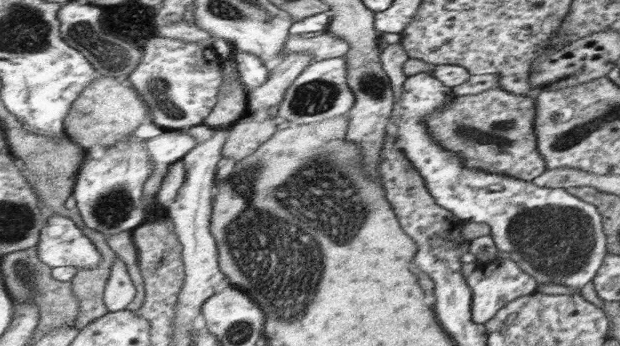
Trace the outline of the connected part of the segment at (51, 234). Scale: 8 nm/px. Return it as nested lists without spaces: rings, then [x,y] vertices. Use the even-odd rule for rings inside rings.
[[[51,215],[50,223],[43,229],[39,251],[41,259],[51,267],[97,268],[103,253],[87,237],[78,224],[69,217]]]

